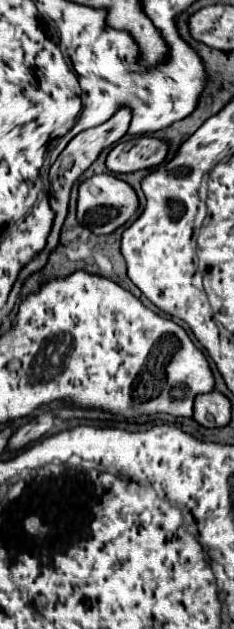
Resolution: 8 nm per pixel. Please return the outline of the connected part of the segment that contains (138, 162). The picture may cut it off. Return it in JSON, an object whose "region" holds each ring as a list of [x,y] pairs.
{"region":[[[132,137],[108,153],[106,167],[114,173],[134,173],[158,167],[168,155],[168,145],[156,137]]]}

